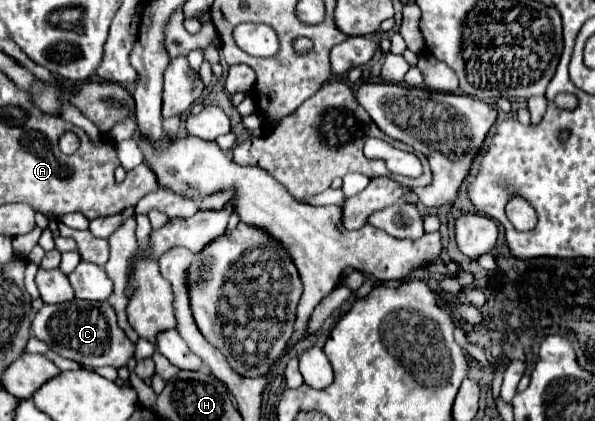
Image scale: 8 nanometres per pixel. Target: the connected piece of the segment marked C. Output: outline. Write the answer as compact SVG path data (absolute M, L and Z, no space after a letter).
M64 302L64 304L44 304L34 320L32 332L38 340L46 342L48 348L62 358L70 358L88 366L112 366L122 368L134 354L134 344L128 340L124 330L116 322L116 312L108 302Z

